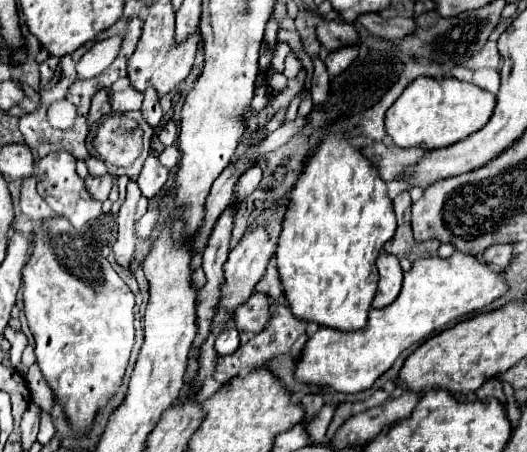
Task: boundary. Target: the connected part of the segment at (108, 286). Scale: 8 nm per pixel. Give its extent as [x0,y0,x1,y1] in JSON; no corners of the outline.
[22,216,134,432]

